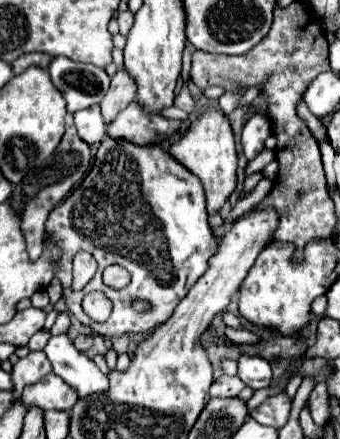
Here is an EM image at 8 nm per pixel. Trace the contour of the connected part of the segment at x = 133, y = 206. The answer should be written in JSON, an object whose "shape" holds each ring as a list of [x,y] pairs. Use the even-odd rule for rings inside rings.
{"shape":[[[105,138],[97,150],[93,168],[81,182],[81,186],[69,194],[59,206],[55,206],[47,218],[45,224],[45,238],[55,238],[63,250],[63,258],[59,262],[57,278],[63,286],[63,296],[67,302],[67,308],[79,322],[85,326],[91,326],[95,332],[103,336],[121,336],[125,332],[137,332],[147,334],[153,328],[159,326],[159,308],[175,308],[189,288],[207,272],[209,260],[217,252],[219,242],[215,240],[209,222],[207,222],[207,210],[205,210],[205,196],[201,190],[201,182],[197,176],[193,176],[189,170],[185,170],[181,164],[177,164],[171,154],[167,154],[161,146],[135,146],[125,140],[113,140]],[[77,252],[91,252],[97,260],[99,268],[95,278],[79,292],[71,288],[71,258]],[[109,264],[121,264],[131,272],[131,282],[123,290],[111,290],[103,284],[101,272]],[[99,290],[113,302],[113,312],[105,322],[91,320],[83,308],[81,300],[85,294]],[[141,298],[151,302],[149,312],[133,312],[131,300]]]}

